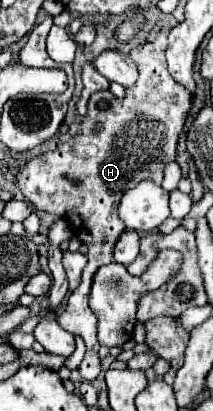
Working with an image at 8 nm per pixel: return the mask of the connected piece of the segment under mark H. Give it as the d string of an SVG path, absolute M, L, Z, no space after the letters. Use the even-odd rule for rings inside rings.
M164 26L158 30L158 36L154 40L144 42L144 46L136 46L130 50L130 58L134 60L136 68L138 68L138 80L132 88L126 90L124 98L116 98L112 92L94 92L94 96L90 96L88 100L88 114L82 118L78 134L72 136L68 142L64 142L62 146L58 146L52 152L44 152L42 156L34 158L32 162L20 166L18 170L18 186L22 190L22 194L32 202L34 208L44 210L56 218L66 218L70 220L72 232L80 238L82 244L88 246L88 264L82 272L82 282L80 286L70 294L68 302L66 302L66 310L64 314L58 316L58 322L62 328L70 330L72 334L80 334L86 342L86 356L80 364L80 374L84 380L94 382L100 374L100 356L98 356L98 336L96 336L96 316L92 314L92 310L88 308L88 292L90 292L90 284L92 284L92 276L94 272L112 262L112 248L118 240L118 236L124 232L124 224L118 218L118 204L120 198L124 196L126 190L138 186L142 180L152 180L154 184L162 182L164 176L164 168L168 162L172 162L176 158L176 146L180 140L180 134L184 130L188 112L192 110L192 96L188 94L188 90L184 86L180 86L176 80L172 80L168 66L166 66L166 58L164 58L164 50L168 46L168 32L170 28ZM100 100L108 100L112 104L112 108L108 112L100 112L96 108L96 104ZM96 124L102 124L102 132L94 132ZM84 230L90 234L92 240L84 240Z

